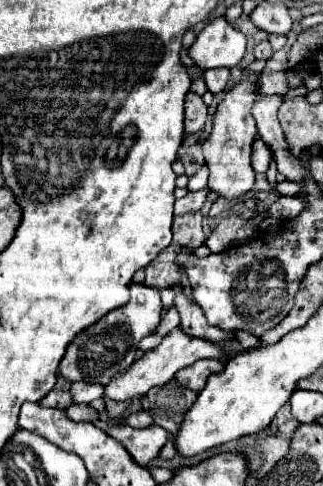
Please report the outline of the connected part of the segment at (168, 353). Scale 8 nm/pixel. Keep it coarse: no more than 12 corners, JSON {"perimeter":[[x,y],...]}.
{"perimeter":[[182,328],[106,384],[112,400],[142,398],[200,358],[228,360]]}

